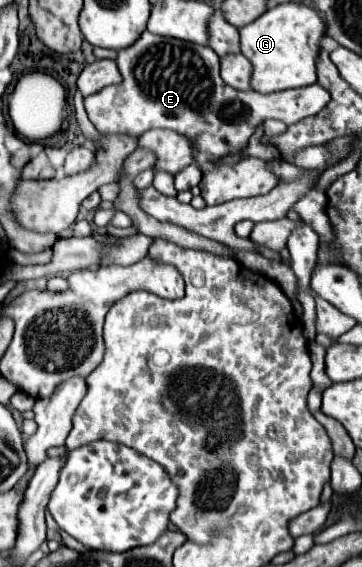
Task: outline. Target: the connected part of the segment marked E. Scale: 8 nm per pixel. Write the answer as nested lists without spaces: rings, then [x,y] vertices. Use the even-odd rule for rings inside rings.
[[[144,31],[142,37],[134,41],[134,45],[122,49],[116,63],[122,73],[122,83],[106,87],[84,99],[84,107],[92,125],[100,133],[128,133],[132,137],[140,137],[148,129],[172,129],[192,139],[194,161],[198,167],[246,145],[258,123],[266,119],[278,119],[286,125],[294,125],[304,117],[320,113],[330,101],[330,93],[318,83],[268,95],[256,91],[238,91],[222,81],[218,55],[208,45],[194,45],[188,41],[178,41],[174,37],[154,35],[150,31]]]

